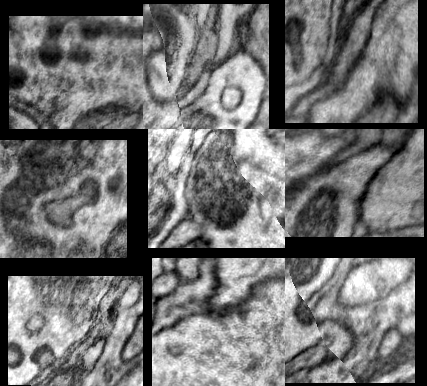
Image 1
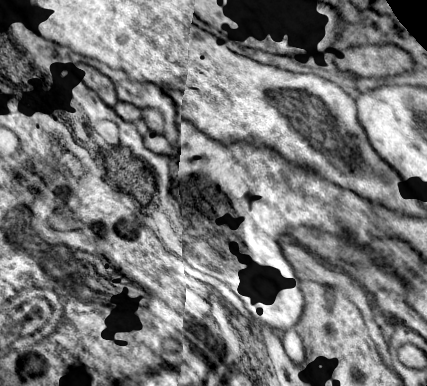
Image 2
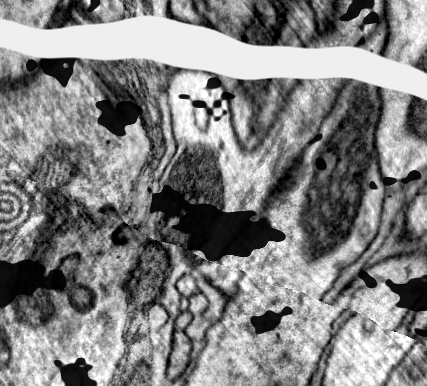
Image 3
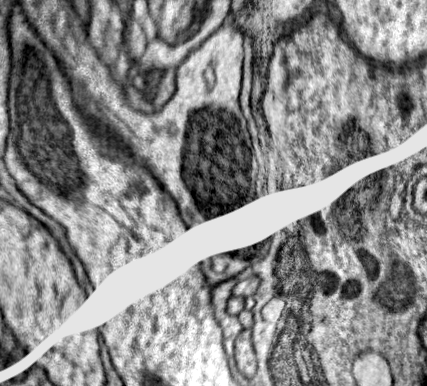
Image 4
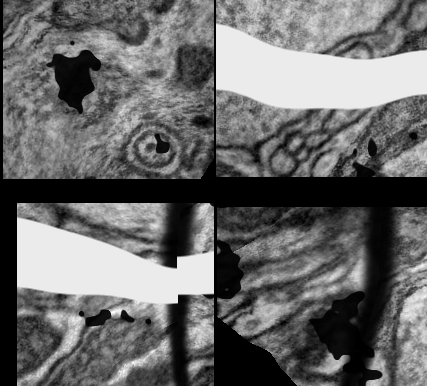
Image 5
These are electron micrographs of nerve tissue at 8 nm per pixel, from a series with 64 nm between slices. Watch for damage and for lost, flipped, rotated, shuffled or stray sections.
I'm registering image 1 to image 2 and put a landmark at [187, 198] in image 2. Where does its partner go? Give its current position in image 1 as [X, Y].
[211, 210]

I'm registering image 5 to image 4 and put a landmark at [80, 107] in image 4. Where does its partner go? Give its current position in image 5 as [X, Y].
[139, 373]

